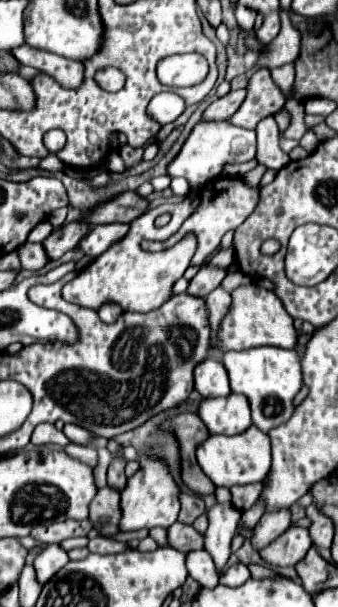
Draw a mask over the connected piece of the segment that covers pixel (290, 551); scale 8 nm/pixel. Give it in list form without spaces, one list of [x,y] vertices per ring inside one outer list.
[[[292,526],[280,538],[270,542],[264,550],[260,550],[260,556],[274,568],[286,568],[296,566],[306,556],[310,546],[312,540],[308,536],[308,530]]]

